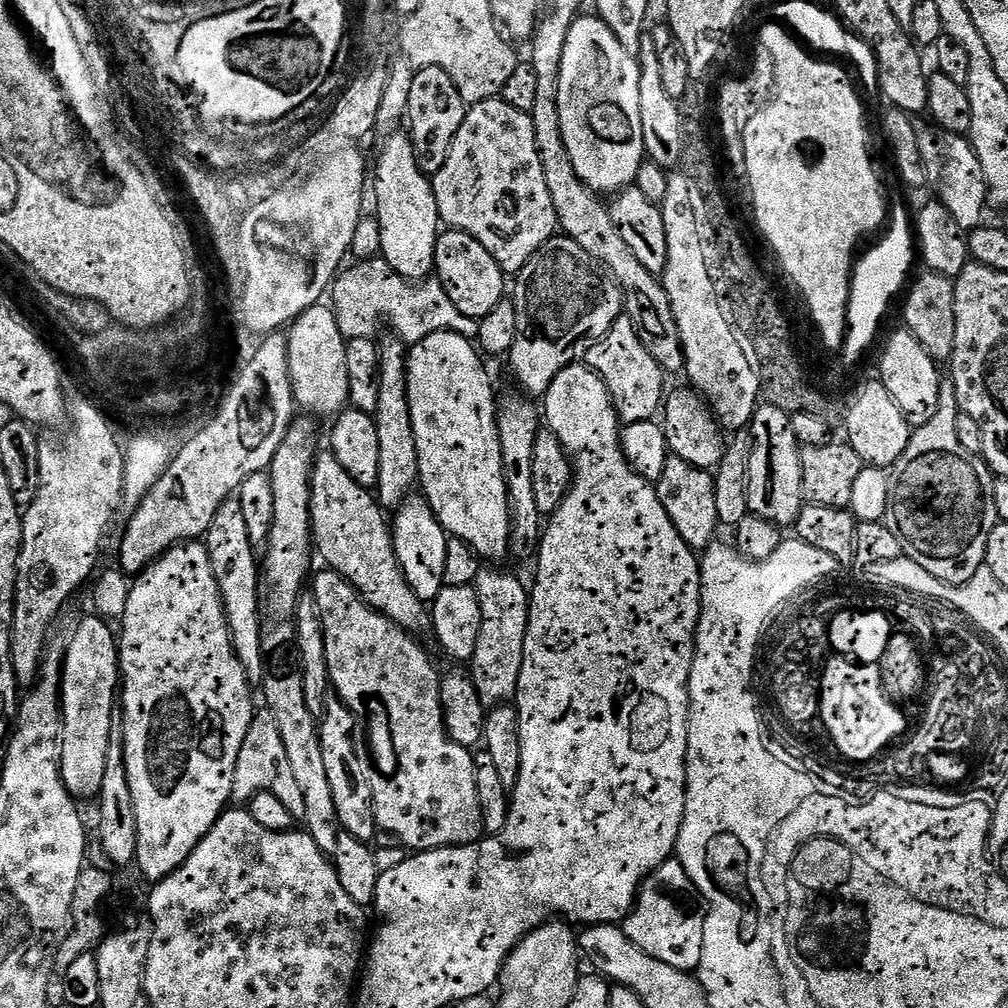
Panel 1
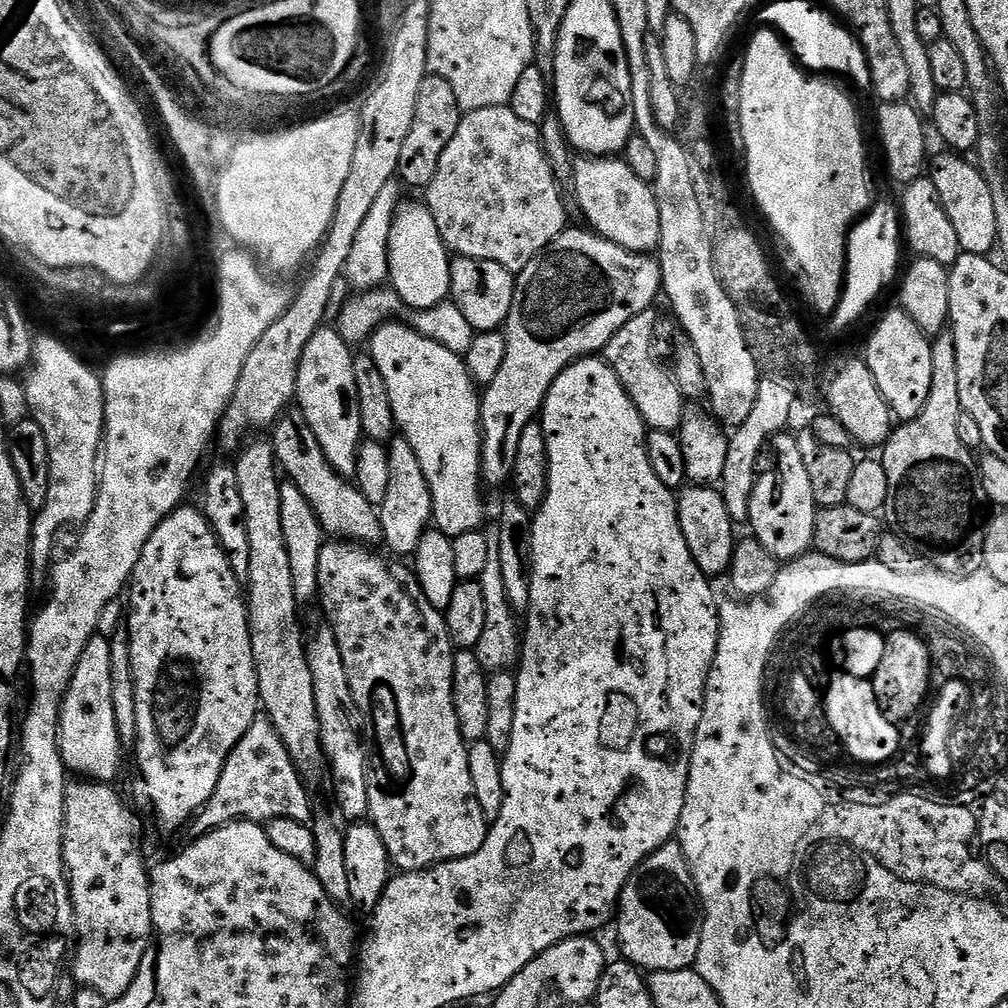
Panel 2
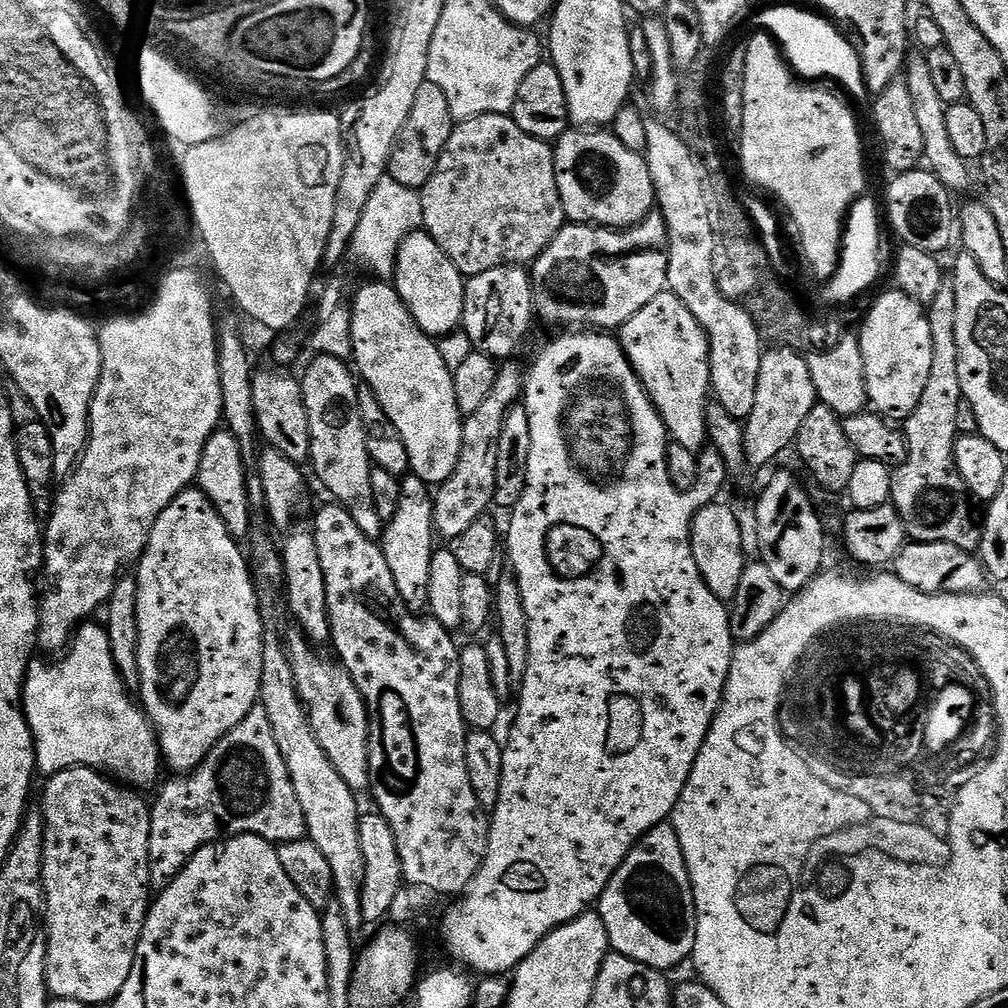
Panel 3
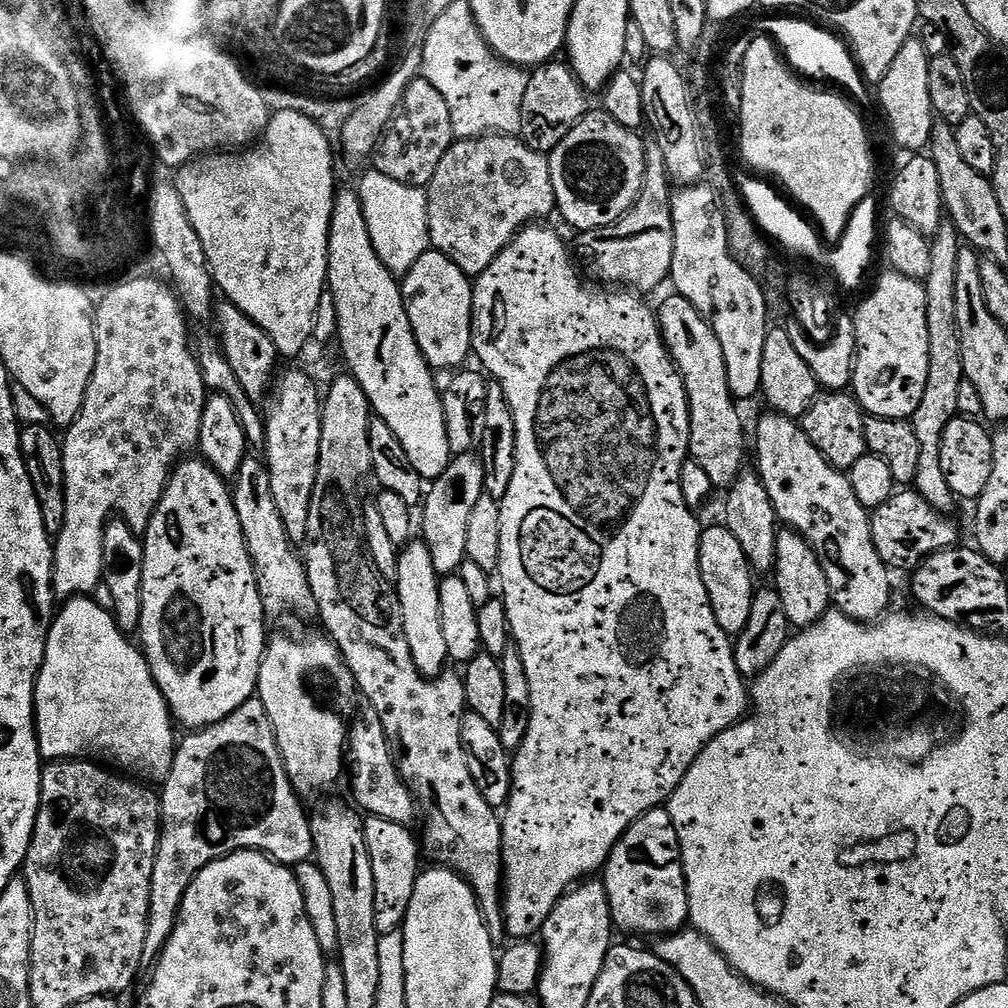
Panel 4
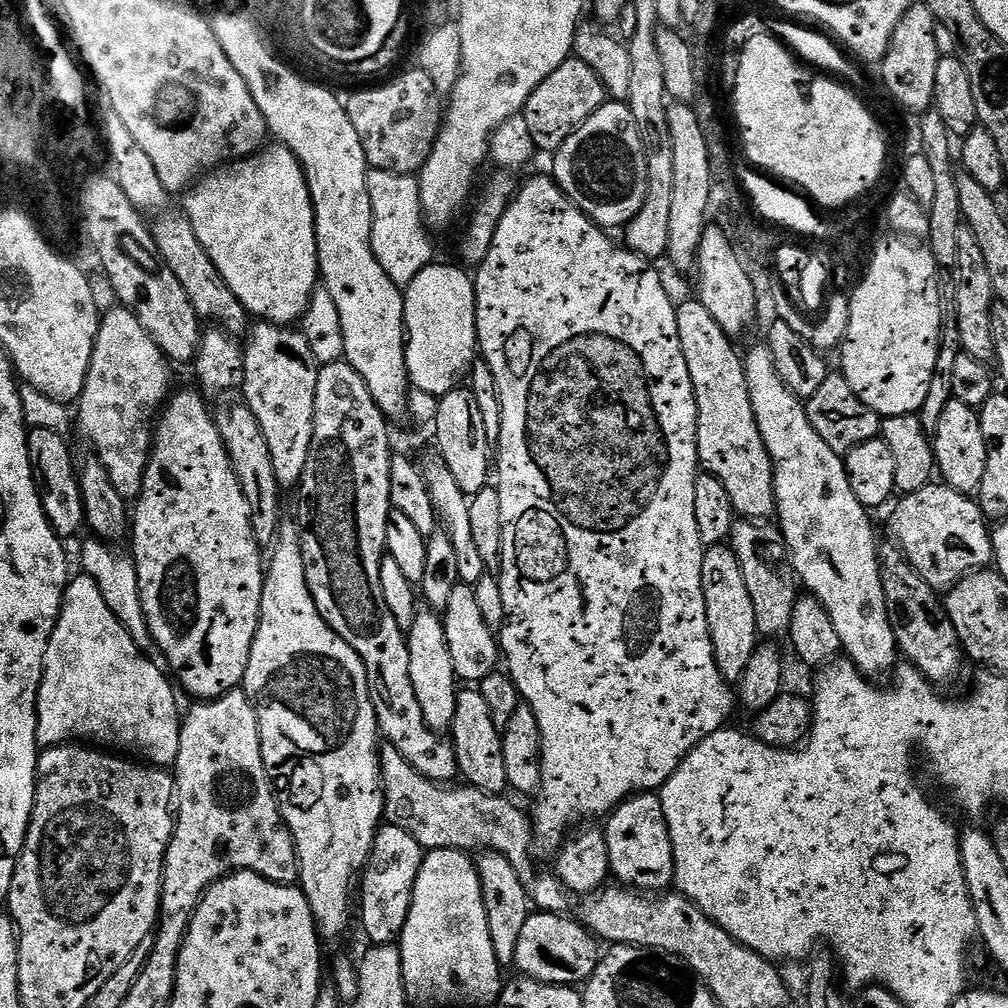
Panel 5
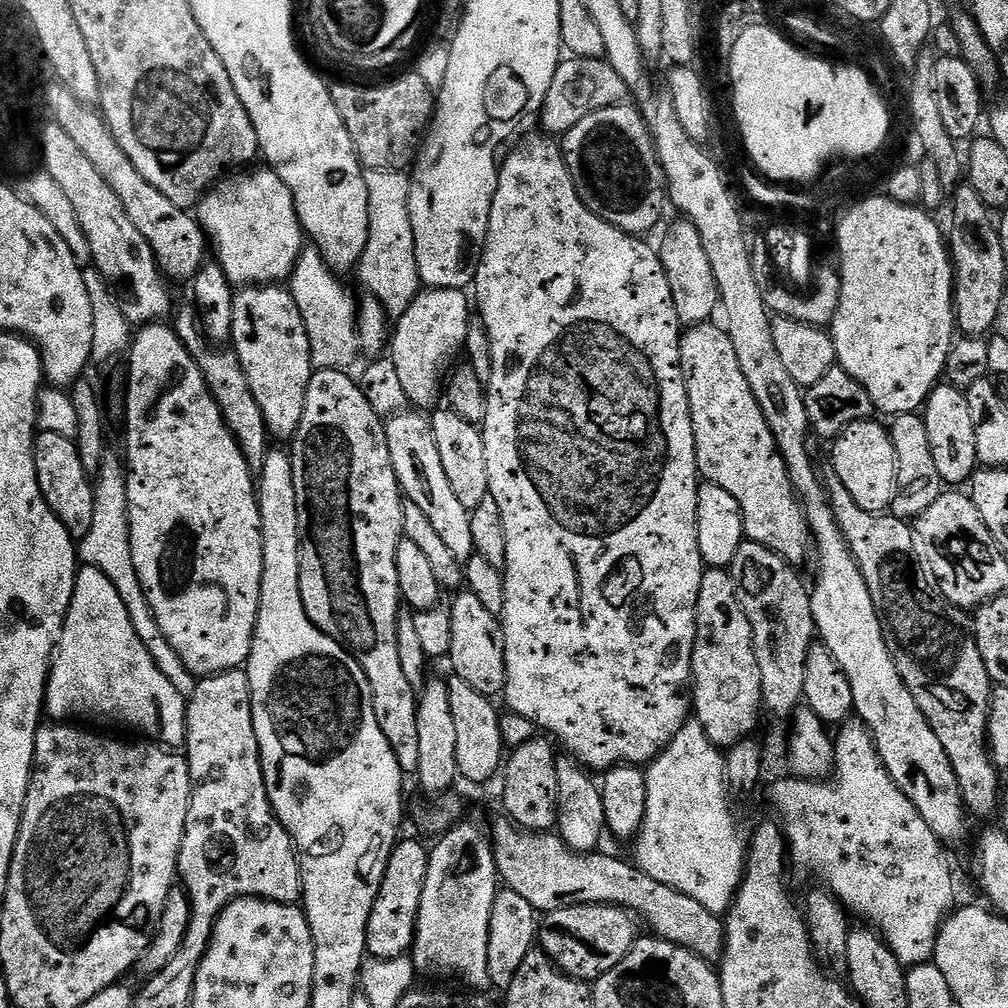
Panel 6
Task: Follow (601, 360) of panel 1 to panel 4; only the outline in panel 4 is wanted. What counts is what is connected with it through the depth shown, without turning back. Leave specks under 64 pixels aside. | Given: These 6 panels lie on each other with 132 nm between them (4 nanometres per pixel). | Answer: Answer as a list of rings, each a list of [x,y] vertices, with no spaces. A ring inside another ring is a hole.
[[[669,294],[661,302],[660,308],[658,304],[658,319],[660,335],[664,337],[664,345],[668,348],[668,353],[672,355],[672,361],[676,363],[677,370],[680,371],[680,377],[688,395],[688,409],[690,410],[688,451],[691,459],[696,460],[698,466],[702,466],[702,470],[706,470],[713,489],[727,490],[732,487],[737,474],[744,468],[744,462],[742,462],[744,458],[744,420],[740,417],[739,410],[736,409],[738,407],[736,397],[730,394],[730,382],[726,382],[726,358],[722,354],[718,334],[714,334],[706,318],[702,318],[702,314],[698,314],[698,310],[694,310],[694,306],[686,302],[686,298],[675,294]]]

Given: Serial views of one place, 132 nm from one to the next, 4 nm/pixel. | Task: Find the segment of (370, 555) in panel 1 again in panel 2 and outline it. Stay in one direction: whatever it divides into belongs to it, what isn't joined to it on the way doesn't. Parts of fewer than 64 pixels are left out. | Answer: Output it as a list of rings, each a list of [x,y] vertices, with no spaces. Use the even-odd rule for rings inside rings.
[[[299,410],[285,412],[271,429],[270,439],[283,475],[291,484],[298,486],[306,502],[314,506],[314,514],[318,514],[318,522],[329,537],[365,546],[376,546],[383,541],[379,511],[373,504],[366,502],[366,498],[362,498],[349,477],[340,476],[334,466],[326,462],[326,454],[322,454],[322,446],[318,446],[318,438],[314,438],[310,422],[306,422]]]

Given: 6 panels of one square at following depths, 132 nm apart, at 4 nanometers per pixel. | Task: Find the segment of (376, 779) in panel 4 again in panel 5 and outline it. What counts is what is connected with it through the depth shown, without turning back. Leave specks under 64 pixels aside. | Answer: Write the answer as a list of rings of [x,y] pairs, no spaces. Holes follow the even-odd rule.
[[[383,743],[380,748],[381,787],[384,790],[384,817],[385,821],[399,829],[411,834],[425,851],[434,849],[458,848],[468,852],[474,849],[496,852],[502,854],[518,870],[522,882],[528,891],[528,899],[539,911],[567,913],[570,893],[560,883],[559,876],[548,872],[536,872],[532,865],[532,840],[534,844],[534,824],[528,816],[516,804],[511,804],[507,795],[488,794],[476,789],[469,784],[446,785],[437,781],[426,779],[420,772],[414,770],[394,745]]]

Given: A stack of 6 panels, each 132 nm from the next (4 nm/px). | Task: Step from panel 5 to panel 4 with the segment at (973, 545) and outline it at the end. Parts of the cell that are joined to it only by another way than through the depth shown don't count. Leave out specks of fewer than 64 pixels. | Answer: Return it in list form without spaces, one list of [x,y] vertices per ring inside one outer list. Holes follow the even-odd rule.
[[[897,490],[890,499],[882,502],[882,506],[871,509],[872,537],[874,550],[878,550],[878,558],[887,564],[889,569],[905,574],[911,573],[926,558],[935,552],[957,547],[960,532],[952,521],[951,515],[934,510],[926,498],[922,498],[915,490]]]

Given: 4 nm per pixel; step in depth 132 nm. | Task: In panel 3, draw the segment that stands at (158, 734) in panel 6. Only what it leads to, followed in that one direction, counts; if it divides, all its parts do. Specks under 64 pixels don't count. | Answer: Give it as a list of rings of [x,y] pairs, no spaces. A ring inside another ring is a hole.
[[[96,622],[81,624],[76,629],[71,644],[57,660],[60,661],[49,668],[44,664],[35,665],[36,680],[40,684],[25,683],[22,697],[24,716],[32,731],[39,775],[47,778],[67,768],[94,768],[133,789],[155,789],[156,779],[162,769],[156,729],[152,727],[147,712],[137,703],[133,693],[124,685],[124,679],[118,674],[114,666],[114,654],[110,654],[110,638],[104,627]]]

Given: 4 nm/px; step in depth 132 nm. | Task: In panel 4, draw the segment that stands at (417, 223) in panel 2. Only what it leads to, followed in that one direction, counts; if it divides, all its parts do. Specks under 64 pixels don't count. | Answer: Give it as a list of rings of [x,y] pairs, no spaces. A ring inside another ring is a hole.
[[[435,250],[422,254],[402,277],[404,305],[414,338],[433,369],[459,369],[472,352],[472,285],[470,277],[458,270],[446,254]]]

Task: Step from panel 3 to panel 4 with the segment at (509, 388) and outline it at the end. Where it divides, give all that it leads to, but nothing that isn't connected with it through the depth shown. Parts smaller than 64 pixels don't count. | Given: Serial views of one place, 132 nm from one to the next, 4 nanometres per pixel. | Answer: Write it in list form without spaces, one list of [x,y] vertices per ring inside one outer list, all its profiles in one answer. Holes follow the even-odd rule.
[[[456,454],[437,480],[431,481],[422,501],[424,533],[422,539],[434,558],[434,570],[440,577],[459,573],[466,559],[466,525],[478,498],[485,496],[484,461],[476,454]]]

